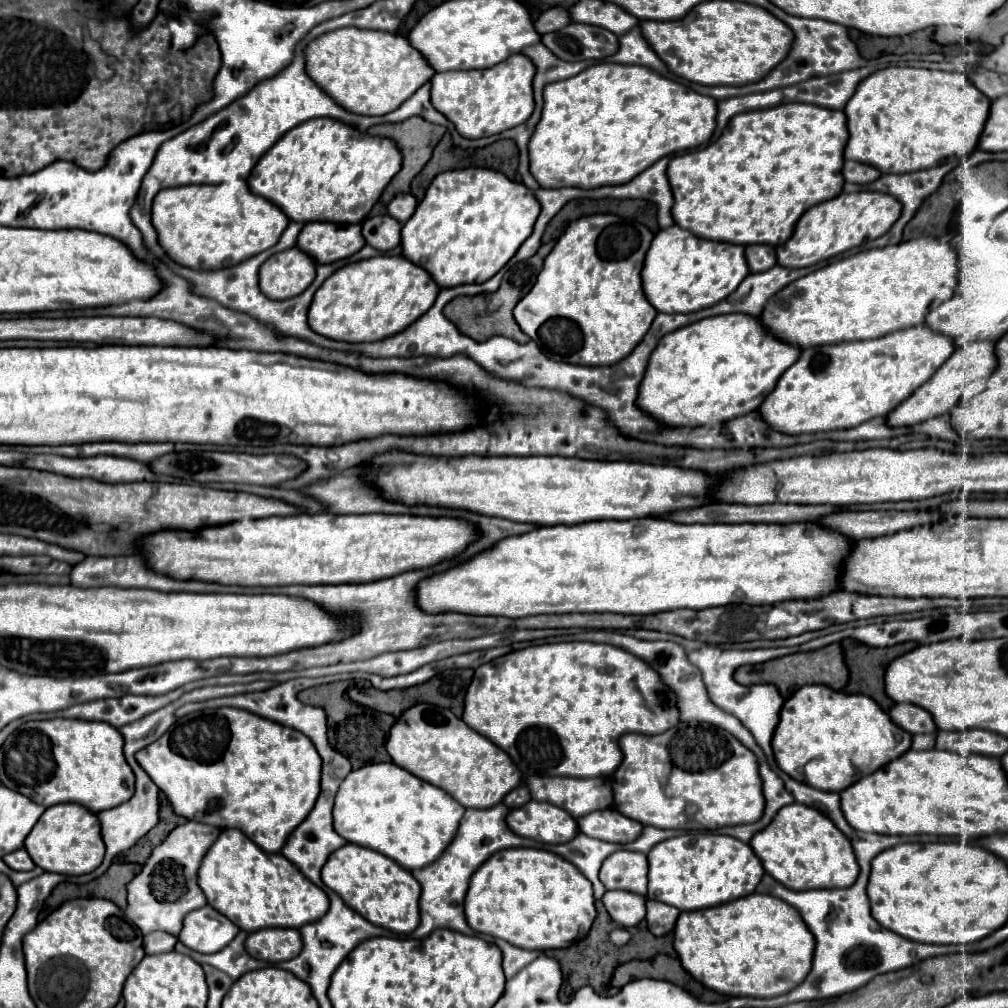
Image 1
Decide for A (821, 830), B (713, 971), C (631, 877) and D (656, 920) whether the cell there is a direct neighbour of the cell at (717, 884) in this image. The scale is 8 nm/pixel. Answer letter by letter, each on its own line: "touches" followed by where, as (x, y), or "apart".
A: touches (757, 856)
B: touches (724, 902)
C: touches (647, 875)
D: touches (664, 903)

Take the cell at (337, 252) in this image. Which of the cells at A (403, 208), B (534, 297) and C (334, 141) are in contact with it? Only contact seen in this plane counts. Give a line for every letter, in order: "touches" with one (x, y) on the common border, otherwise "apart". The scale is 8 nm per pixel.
A: apart
B: apart
C: touches (332, 222)

